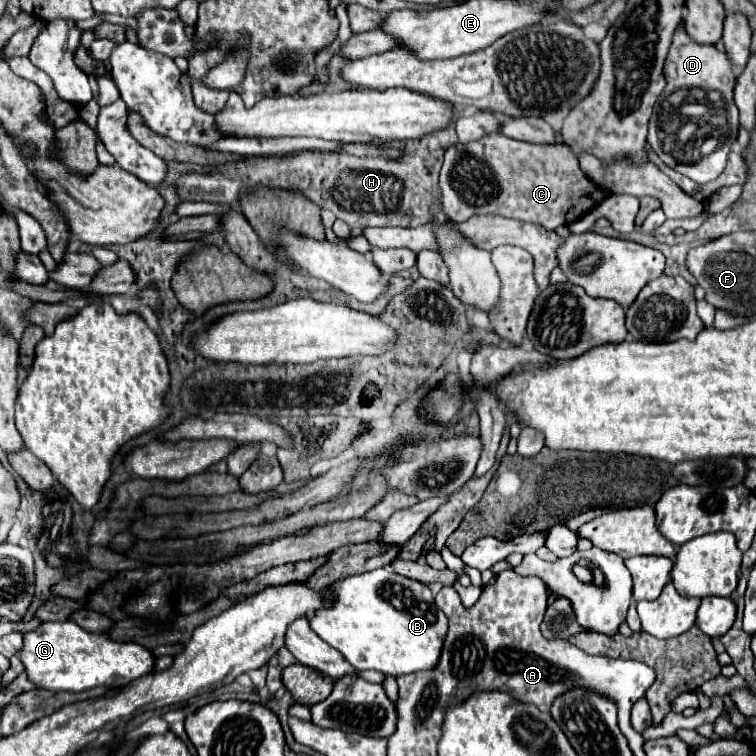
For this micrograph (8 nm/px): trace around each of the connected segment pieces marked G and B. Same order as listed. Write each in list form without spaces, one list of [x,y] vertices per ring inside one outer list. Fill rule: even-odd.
[[[73,621],[41,623],[31,633],[23,635],[23,647],[17,651],[25,667],[25,675],[31,683],[49,691],[85,691],[99,685],[123,687],[129,681],[147,675],[153,667],[153,655],[149,649],[137,643],[111,641],[103,633],[87,633]]]
[[[373,571],[363,575],[353,575],[335,581],[333,585],[323,589],[323,597],[333,597],[325,607],[317,609],[309,619],[311,629],[333,649],[337,649],[345,661],[349,661],[355,669],[375,669],[385,675],[405,675],[415,671],[433,669],[443,647],[443,637],[447,635],[447,617],[435,605],[433,593],[425,583],[413,581],[411,593],[409,585],[403,585],[401,575],[373,575]]]

